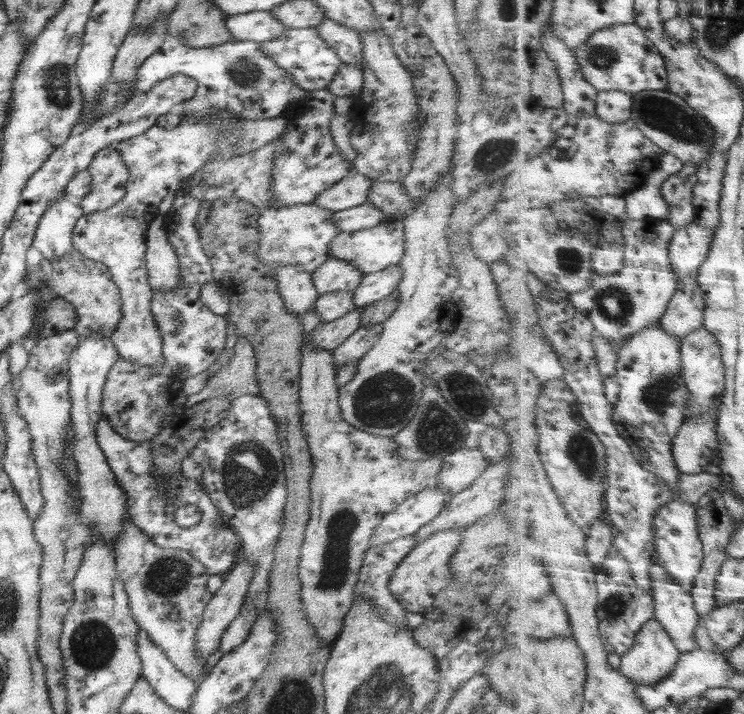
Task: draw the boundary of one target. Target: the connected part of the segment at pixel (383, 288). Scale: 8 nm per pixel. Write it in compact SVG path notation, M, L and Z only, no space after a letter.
M400 263L378 272L365 274L360 284L353 290L353 303L355 306L366 306L383 299L396 291L401 281L402 267Z

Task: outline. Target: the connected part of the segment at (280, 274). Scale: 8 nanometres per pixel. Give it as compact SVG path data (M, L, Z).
M279 266L276 269L276 279L278 294L289 312L302 318L313 308L320 294L310 272L298 270L295 266Z

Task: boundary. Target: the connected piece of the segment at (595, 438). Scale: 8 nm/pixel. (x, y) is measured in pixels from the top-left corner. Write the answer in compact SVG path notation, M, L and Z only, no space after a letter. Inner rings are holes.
M565 377L561 380L548 382L544 388L543 393L538 398L537 427L541 436L539 451L554 488L562 497L562 502L566 505L571 517L588 534L594 524L608 515L606 512L606 494L609 489L607 483L609 477L607 446L601 441L596 431L592 430L590 423L582 414L578 395L570 388Z

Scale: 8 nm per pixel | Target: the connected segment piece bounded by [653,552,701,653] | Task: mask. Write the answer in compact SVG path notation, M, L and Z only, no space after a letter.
M656 552L656 556L654 556L653 576L653 593L655 606L657 607L656 619L665 624L666 630L671 632L675 643L683 653L698 649L695 634L701 617L698 610L696 610L696 602L694 602L692 592L682 583L676 582L671 573L662 566L659 552Z

